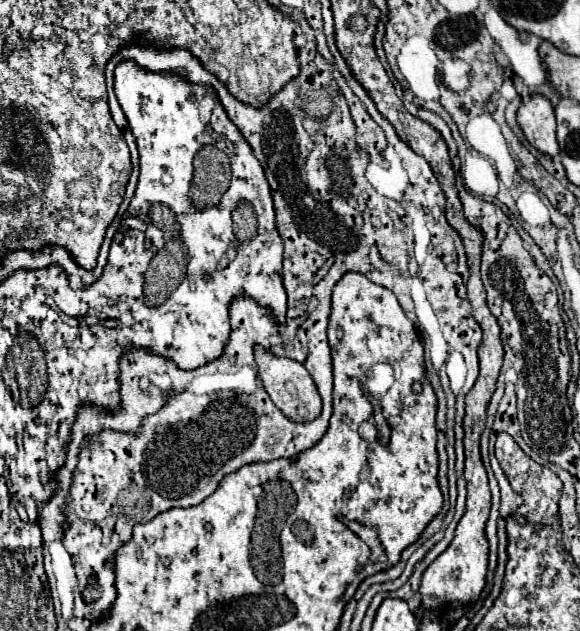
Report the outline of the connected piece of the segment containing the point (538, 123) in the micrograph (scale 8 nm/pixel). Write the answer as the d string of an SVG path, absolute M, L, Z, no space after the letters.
M534 95L534 97L526 99L520 105L516 119L524 131L526 141L534 149L538 149L540 153L546 153L550 157L558 155L554 109L546 97Z

